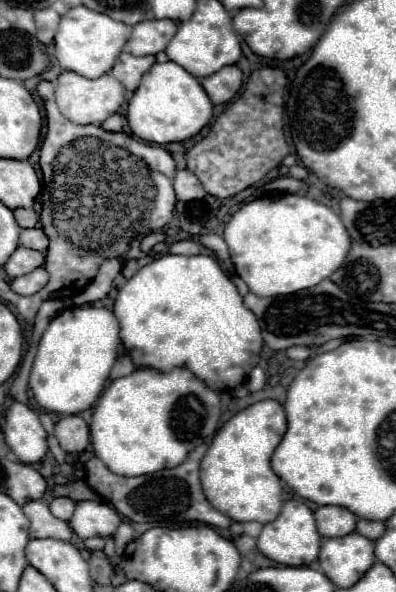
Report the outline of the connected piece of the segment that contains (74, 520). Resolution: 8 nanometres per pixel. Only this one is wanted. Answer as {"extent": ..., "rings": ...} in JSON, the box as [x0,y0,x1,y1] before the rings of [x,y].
{"extent":[69,500,121,540],"rings":[[[83,500],[75,504],[75,512],[69,520],[69,526],[81,540],[85,540],[91,536],[101,536],[101,538],[113,536],[119,522],[121,516],[115,512],[113,506],[105,502]]]}

